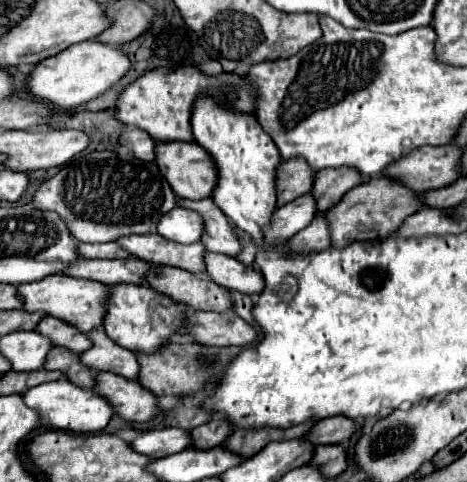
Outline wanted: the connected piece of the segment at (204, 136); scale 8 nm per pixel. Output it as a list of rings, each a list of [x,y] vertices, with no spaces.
[[[201,95],[195,101],[191,127],[195,143],[205,147],[217,163],[219,183],[213,193],[217,207],[231,219],[235,227],[245,231],[253,243],[261,243],[261,233],[269,227],[273,213],[277,211],[277,185],[275,175],[281,165],[281,153],[273,139],[261,129],[255,117],[225,111],[211,97]]]

